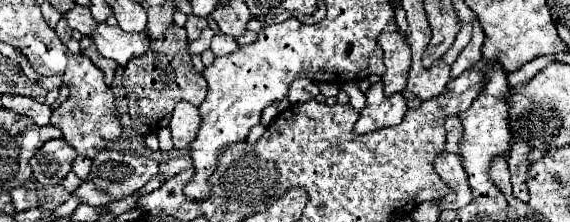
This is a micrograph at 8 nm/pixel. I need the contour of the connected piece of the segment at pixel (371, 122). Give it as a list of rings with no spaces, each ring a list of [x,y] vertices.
[[[375,83],[367,89],[367,105],[361,111],[357,123],[355,123],[355,133],[371,133],[383,127],[399,125],[409,111],[407,99],[403,93],[395,93],[391,97],[385,97],[383,93],[383,83]]]

